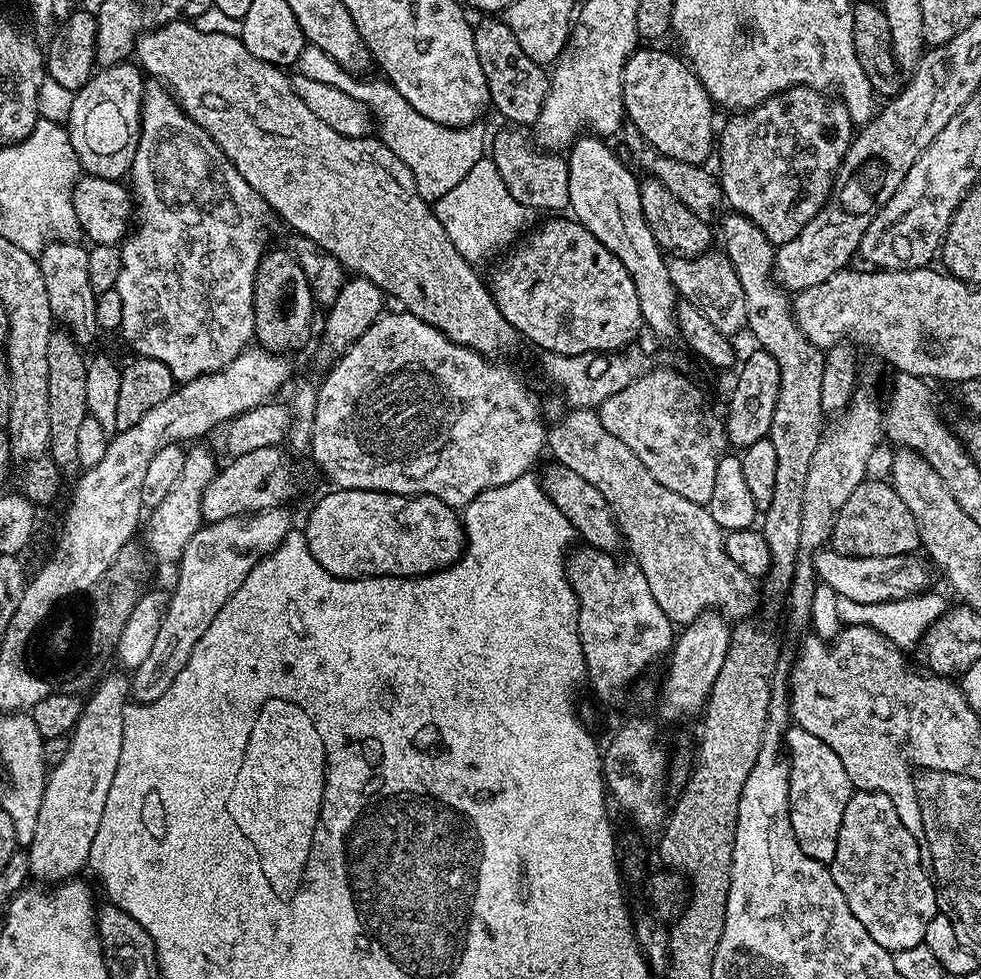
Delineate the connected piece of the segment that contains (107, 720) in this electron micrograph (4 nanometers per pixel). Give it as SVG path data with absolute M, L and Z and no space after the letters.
M105 675L90 695L89 700L83 701L78 722L68 736L67 755L47 773L38 826L33 841L26 845L31 875L45 880L48 886L79 877L80 871L88 868L90 846L94 834L98 834L102 810L106 810L106 794L110 794L114 770L118 770L118 757L122 754L124 709L130 703L129 677Z

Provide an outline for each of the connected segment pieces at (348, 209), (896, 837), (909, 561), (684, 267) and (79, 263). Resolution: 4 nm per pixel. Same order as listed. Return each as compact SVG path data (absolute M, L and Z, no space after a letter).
M181 18L173 20L171 24L163 24L158 29L143 33L136 41L134 56L140 68L149 77L152 75L153 81L162 82L164 87L175 96L176 103L188 113L190 119L198 126L202 126L206 130L206 134L210 134L210 138L214 138L214 142L218 142L218 146L226 154L226 158L230 158L230 162L238 170L238 174L242 174L242 178L246 178L246 182L250 182L250 186L254 186L257 194L263 196L264 201L268 203L269 209L275 215L277 212L297 232L295 234L297 237L307 240L309 244L314 244L323 252L332 255L339 264L344 265L349 273L374 282L374 286L381 288L389 297L397 296L404 303L401 304L403 311L409 312L411 316L422 318L422 322L434 326L439 332L449 336L456 344L466 346L489 358L503 357L503 352L508 352L515 346L518 334L514 330L514 326L510 326L510 322L506 322L506 318L502 318L489 285L485 281L483 284L479 274L476 273L477 269L469 264L466 258L462 258L462 254L458 254L458 250L454 250L454 242L450 242L446 230L442 230L442 222L438 222L433 205L424 200L422 194L418 194L418 186L414 182L410 170L383 142L370 136L347 137L345 134L338 134L338 131L332 130L330 126L326 126L326 122L319 120L310 111L310 106L306 106L306 102L302 102L302 98L298 98L298 94L292 88L291 79L287 75L284 77L285 69L272 64L257 63L254 56L243 44L241 37L206 34L202 30L198 30L195 23Z
M853 791L850 802L846 802L846 814L842 814L838 850L830 867L834 882L838 882L838 890L842 890L850 910L854 910L854 918L866 926L870 938L874 938L878 946L895 953L924 943L926 926L930 926L938 914L935 895L930 894L933 891L932 877L921 857L914 834L902 826L902 818L898 818L898 810L894 810L894 802L890 802L886 793Z
M823 548L817 549L813 556L810 563L819 581L833 587L840 597L852 602L874 605L875 602L906 600L929 587L929 563L922 558L921 561L914 554L892 555L890 558L857 558Z
M709 250L700 256L673 255L668 260L670 282L674 282L677 293L688 300L712 325L726 337L735 337L735 332L744 332L748 315L746 314L746 290L742 290L742 282L738 282L738 274L730 262L730 258L720 250Z
M49 242L40 253L38 259L40 269L42 270L42 278L46 282L46 294L50 298L50 310L53 317L63 324L63 327L73 336L76 343L81 346L92 344L96 340L96 331L100 328L100 316L96 313L96 300L98 293L90 286L90 266L88 265L87 247L83 248L83 243L66 244L63 242Z

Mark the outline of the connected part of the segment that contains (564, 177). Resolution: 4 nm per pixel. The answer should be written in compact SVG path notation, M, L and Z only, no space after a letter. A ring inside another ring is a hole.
M523 131L500 132L490 140L490 158L502 174L502 182L506 182L506 190L518 198L518 202L529 210L537 208L544 214L556 214L559 208L568 208L570 198L570 170L567 159L563 155L541 150L530 143ZM529 144L529 145L528 145Z

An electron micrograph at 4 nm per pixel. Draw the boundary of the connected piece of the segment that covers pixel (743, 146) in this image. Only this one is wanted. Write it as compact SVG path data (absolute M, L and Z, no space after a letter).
M797 86L787 88L756 108L737 111L718 132L718 156L720 152L720 190L733 213L750 218L773 246L790 242L822 210L829 196L833 195L844 156L854 139L854 125L848 105L843 102L828 104L823 91Z

